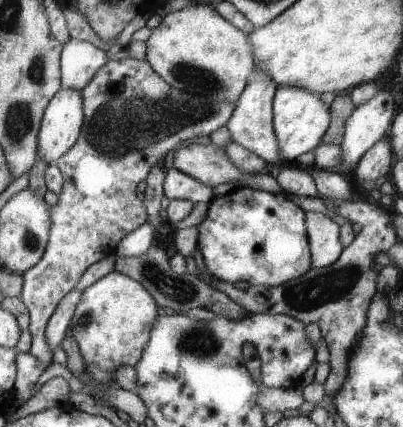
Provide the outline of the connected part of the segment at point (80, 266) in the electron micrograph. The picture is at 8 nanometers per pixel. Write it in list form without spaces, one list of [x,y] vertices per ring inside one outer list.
[[[128,57],[126,60],[109,60],[95,78],[81,91],[83,95],[84,122],[79,141],[68,153],[58,159],[57,166],[64,177],[64,188],[58,195],[58,205],[50,210],[52,229],[44,257],[22,276],[23,290],[19,295],[30,312],[31,334],[34,341],[29,351],[46,366],[54,362],[46,330],[58,305],[83,276],[87,268],[114,253],[128,234],[147,222],[143,202],[137,198],[139,182],[148,177],[150,170],[162,163],[165,155],[186,140],[210,135],[227,125],[235,114],[234,101],[218,101],[213,96],[192,95],[170,86],[145,60]]]

